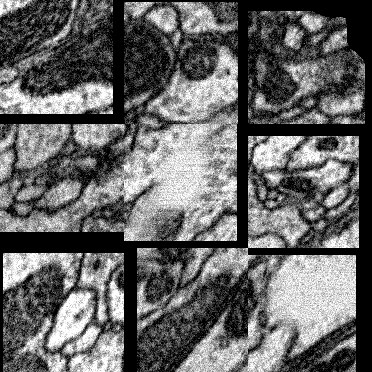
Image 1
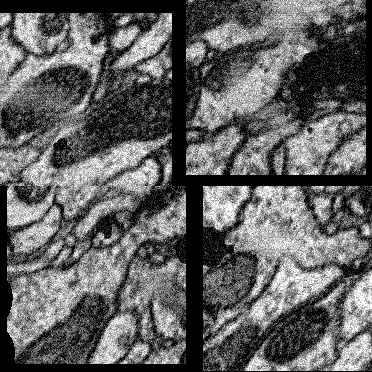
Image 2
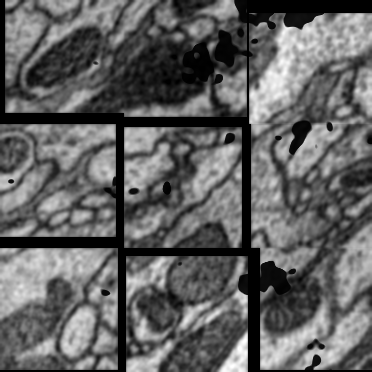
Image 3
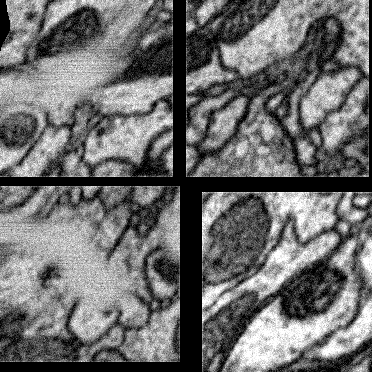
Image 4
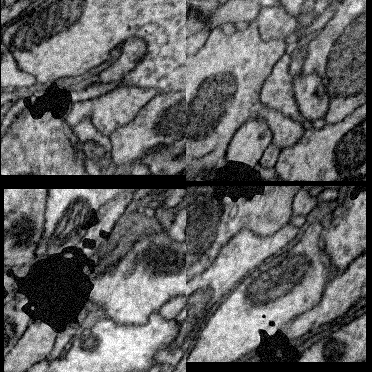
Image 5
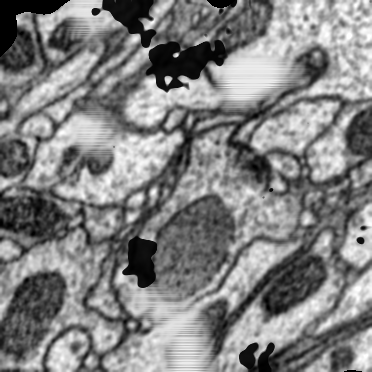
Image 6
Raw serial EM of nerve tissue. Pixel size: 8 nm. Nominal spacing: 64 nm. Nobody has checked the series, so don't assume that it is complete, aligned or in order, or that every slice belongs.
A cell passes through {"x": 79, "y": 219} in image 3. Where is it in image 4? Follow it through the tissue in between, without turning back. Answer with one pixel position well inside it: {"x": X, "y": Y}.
{"x": 73, "y": 172}

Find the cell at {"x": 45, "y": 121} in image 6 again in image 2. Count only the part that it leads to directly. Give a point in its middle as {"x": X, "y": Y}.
{"x": 150, "y": 116}

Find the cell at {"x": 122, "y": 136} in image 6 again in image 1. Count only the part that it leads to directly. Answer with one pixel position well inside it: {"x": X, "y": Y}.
{"x": 94, "y": 135}

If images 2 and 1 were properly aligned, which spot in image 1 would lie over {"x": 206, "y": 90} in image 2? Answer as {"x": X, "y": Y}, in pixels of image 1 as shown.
{"x": 183, "y": 67}

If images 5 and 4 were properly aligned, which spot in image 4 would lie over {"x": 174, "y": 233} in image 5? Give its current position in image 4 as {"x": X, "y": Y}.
{"x": 200, "y": 25}

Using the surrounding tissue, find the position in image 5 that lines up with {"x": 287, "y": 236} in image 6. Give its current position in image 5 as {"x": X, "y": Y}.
{"x": 278, "y": 224}

